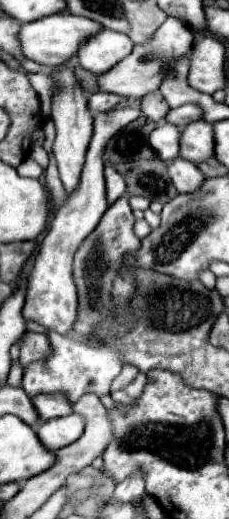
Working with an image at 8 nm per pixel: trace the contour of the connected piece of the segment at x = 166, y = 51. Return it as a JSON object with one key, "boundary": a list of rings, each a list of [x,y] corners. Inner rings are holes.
{"boundary":[[[167,18],[151,36],[147,44],[137,44],[133,52],[123,58],[117,66],[113,66],[107,74],[99,76],[99,88],[103,92],[127,96],[127,98],[143,98],[149,92],[157,92],[161,82],[163,82],[163,66],[171,60],[179,60],[191,54],[191,42],[195,40],[195,32],[187,28],[181,20],[177,18]]]}

